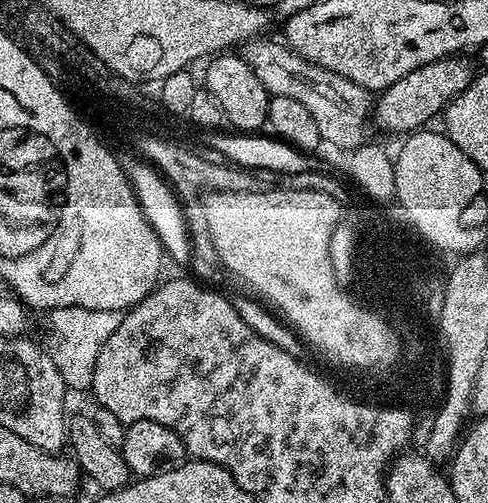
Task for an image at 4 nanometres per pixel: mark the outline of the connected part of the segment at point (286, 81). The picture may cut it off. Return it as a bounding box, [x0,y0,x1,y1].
[242,38,374,150]

